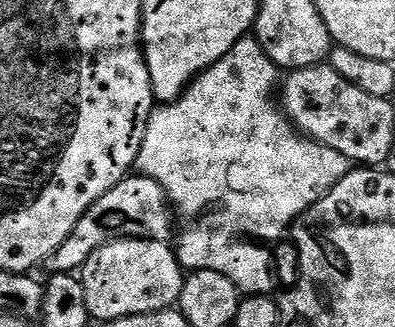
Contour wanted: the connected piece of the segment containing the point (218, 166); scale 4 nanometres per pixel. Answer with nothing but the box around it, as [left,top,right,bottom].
[136,37,352,296]

